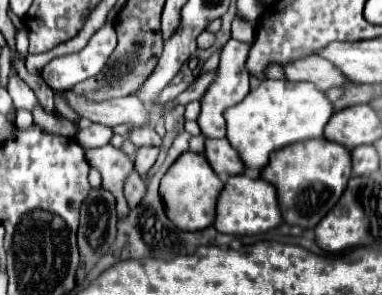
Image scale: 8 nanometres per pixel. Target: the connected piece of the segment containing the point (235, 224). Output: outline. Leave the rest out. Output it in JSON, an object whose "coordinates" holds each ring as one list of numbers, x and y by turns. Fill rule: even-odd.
{"coordinates":[[244,173,226,179,224,189,220,191,218,201,216,201,214,227,220,233,256,235,256,233,264,233,268,229,274,229,280,223,282,223,282,215,280,215,280,209,278,209,276,189,272,185,268,185,262,179,250,179]]}

